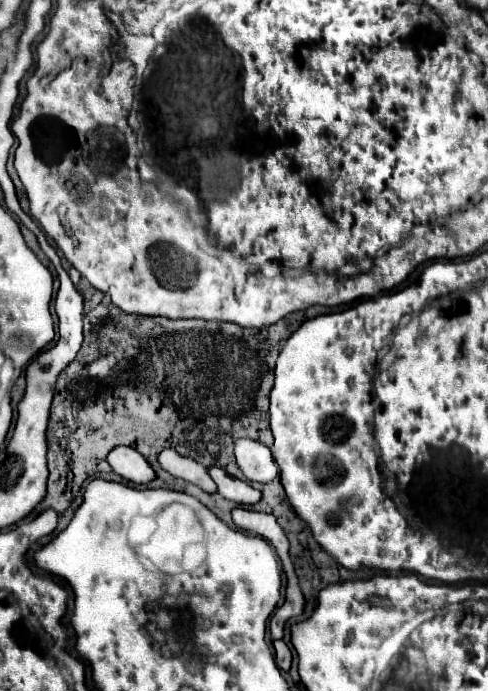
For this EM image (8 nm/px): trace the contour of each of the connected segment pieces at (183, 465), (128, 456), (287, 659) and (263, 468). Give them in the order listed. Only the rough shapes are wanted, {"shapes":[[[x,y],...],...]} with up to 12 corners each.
{"shapes":[[[173,449],[159,455],[159,465],[207,493],[217,491],[207,467]],[[115,447],[107,459],[125,481],[145,485],[155,471],[131,447]],[[273,641],[275,661],[289,671],[293,661],[285,641]],[[253,439],[235,441],[235,457],[249,481],[279,475],[271,449]]]}

